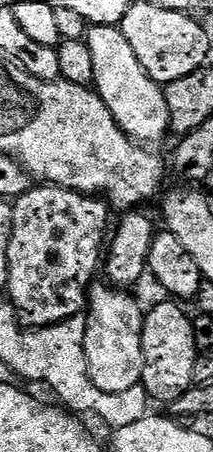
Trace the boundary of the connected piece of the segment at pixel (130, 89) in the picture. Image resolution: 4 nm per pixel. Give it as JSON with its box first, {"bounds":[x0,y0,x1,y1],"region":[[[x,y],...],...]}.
{"bounds":[85,26,170,145],"region":[[[91,26],[85,35],[88,50],[92,52],[92,69],[94,70],[93,90],[108,105],[116,125],[129,139],[139,145],[154,145],[170,131],[170,117],[166,113],[165,90],[144,73],[144,65],[136,61],[128,37],[124,37],[121,26]]]}

